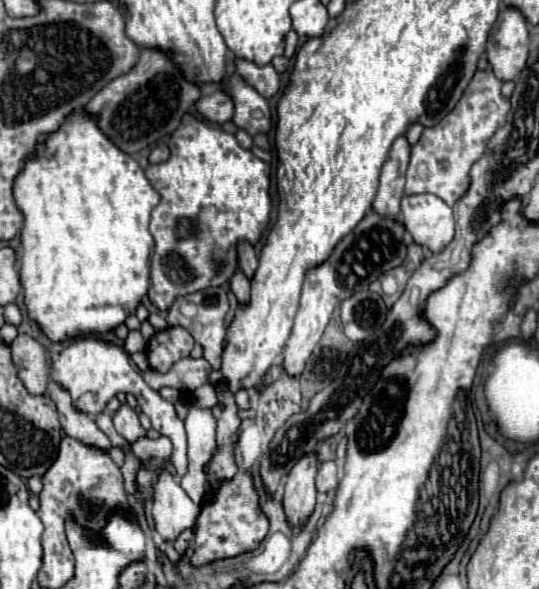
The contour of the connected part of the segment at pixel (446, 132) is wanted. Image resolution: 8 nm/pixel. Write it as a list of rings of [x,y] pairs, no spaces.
[[[493,70],[475,72],[457,106],[437,126],[423,130],[419,142],[411,150],[405,196],[429,192],[453,206],[469,190],[471,164],[485,154],[487,140],[505,124],[511,110],[509,98],[501,94],[501,84],[503,82],[493,74]]]

